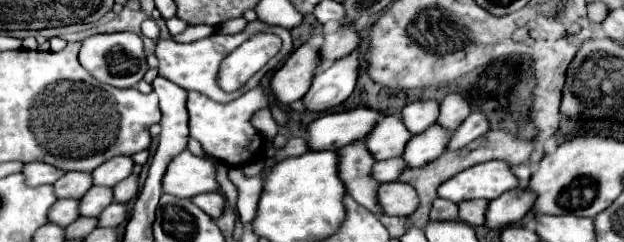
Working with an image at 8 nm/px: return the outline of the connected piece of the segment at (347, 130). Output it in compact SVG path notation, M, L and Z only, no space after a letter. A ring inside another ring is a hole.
M356 108L350 112L326 114L308 126L308 148L310 150L338 150L358 138L366 138L372 124L380 120L380 112L370 108Z

